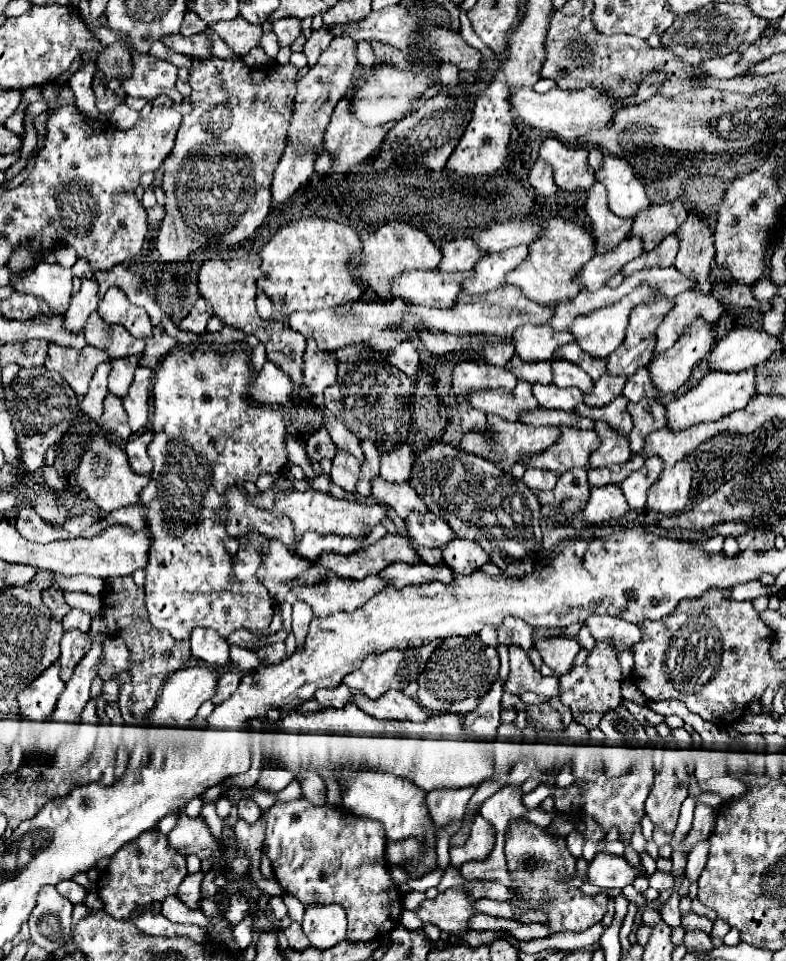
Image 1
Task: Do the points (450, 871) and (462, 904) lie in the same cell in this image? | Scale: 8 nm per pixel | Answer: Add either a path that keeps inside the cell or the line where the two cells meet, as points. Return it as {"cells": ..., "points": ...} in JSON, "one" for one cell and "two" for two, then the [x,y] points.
{"cells":"two","points":[[440,893],[444,893],[445,891],[447,891],[447,889],[453,887],[464,886]]}

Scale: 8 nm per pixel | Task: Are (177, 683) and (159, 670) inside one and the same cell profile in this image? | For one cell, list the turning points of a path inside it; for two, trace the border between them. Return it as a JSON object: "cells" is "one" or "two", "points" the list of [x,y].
{"cells":"two","points":[[143,724],[142,718],[156,705],[158,696],[160,696],[160,692],[167,679],[173,673],[186,668],[189,664]]}

